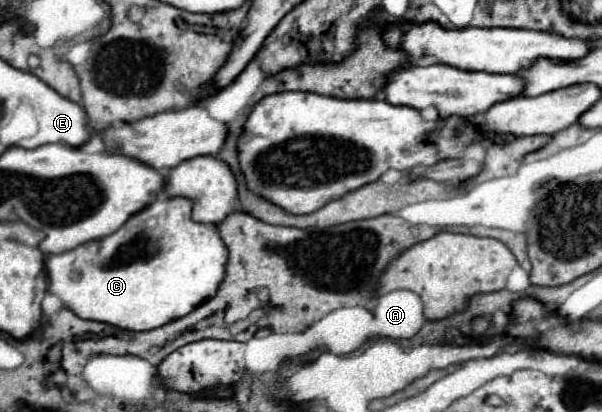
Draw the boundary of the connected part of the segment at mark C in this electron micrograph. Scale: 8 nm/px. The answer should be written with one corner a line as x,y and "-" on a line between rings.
161,194
111,236
59,256
45,256
47,292
59,296
83,320
143,332
177,320
215,296
225,276
225,262
227,248
215,224
193,222
191,200

